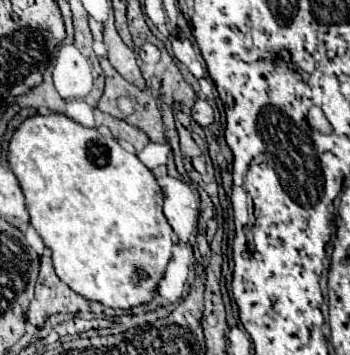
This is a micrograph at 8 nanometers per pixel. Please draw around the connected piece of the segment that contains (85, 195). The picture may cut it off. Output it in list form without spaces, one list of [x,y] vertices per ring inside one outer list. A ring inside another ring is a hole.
[[[32,114],[28,116],[12,134],[10,144],[8,144],[8,164],[12,168],[12,172],[16,174],[20,188],[26,196],[26,208],[30,214],[30,224],[38,230],[38,234],[42,236],[44,244],[52,250],[52,260],[54,260],[54,268],[56,274],[62,282],[66,282],[74,292],[86,296],[88,300],[96,300],[104,306],[112,306],[112,308],[122,308],[128,310],[130,306],[138,306],[144,302],[152,300],[152,294],[158,286],[158,280],[164,274],[164,268],[168,264],[168,260],[172,258],[172,246],[174,246],[174,230],[170,228],[166,216],[162,214],[162,190],[154,178],[154,174],[138,160],[138,156],[134,152],[124,150],[112,136],[104,136],[98,134],[96,128],[86,128],[80,126],[76,120],[64,116],[64,114]]]

